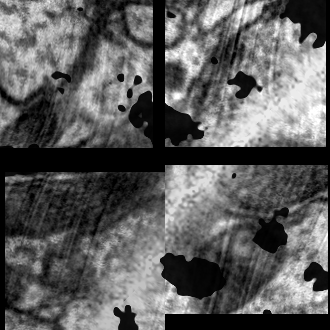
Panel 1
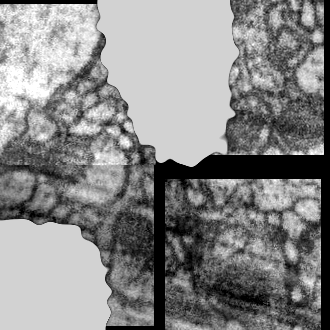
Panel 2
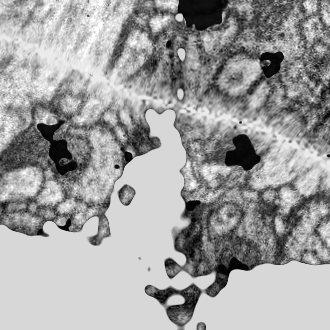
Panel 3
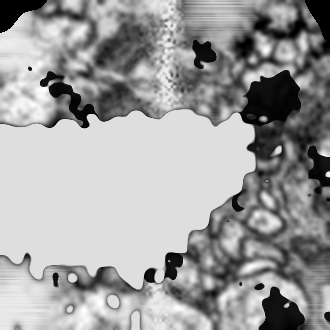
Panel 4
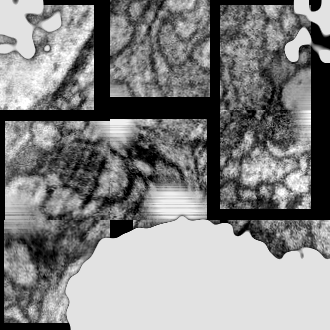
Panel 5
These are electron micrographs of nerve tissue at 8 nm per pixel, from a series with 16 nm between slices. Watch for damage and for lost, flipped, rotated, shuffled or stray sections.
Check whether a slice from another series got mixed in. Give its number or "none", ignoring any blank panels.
1

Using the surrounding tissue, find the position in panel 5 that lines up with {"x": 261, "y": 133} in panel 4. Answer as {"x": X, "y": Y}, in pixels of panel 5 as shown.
{"x": 237, "y": 129}

